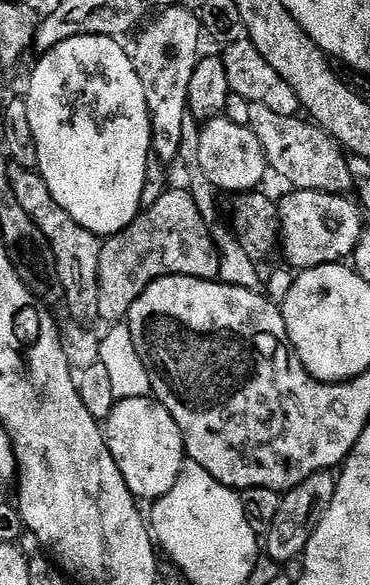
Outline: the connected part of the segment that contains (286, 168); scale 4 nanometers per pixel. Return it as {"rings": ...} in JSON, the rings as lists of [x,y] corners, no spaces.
{"rings":[[[250,105],[248,125],[263,147],[270,171],[275,171],[281,179],[288,180],[292,184],[290,187],[295,190],[346,193],[353,181],[343,149],[318,124],[307,118],[299,119],[298,115],[285,117],[275,114],[267,106]]]}

